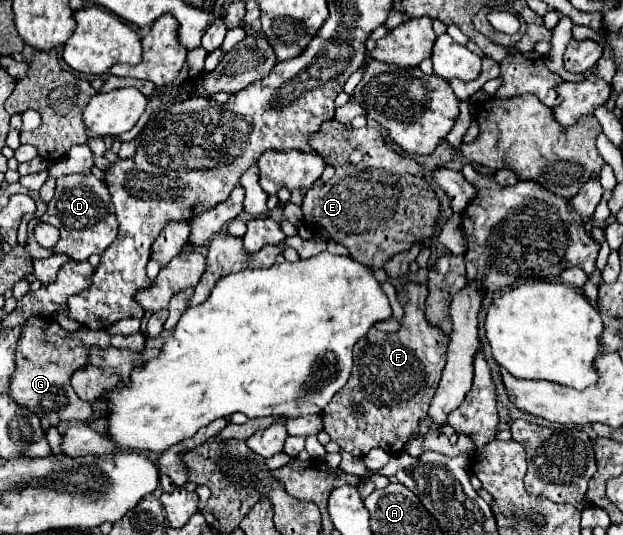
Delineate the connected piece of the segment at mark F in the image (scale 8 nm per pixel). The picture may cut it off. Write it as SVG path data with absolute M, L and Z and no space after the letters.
M408 282L396 288L396 292L404 308L400 330L384 334L370 328L370 332L356 342L352 374L346 386L332 398L332 404L322 412L324 432L328 432L342 450L358 458L366 456L372 448L382 448L388 454L402 452L410 434L418 430L420 420L426 416L446 364L450 340L424 318L424 302L428 296L426 284Z

